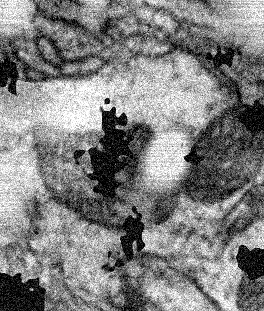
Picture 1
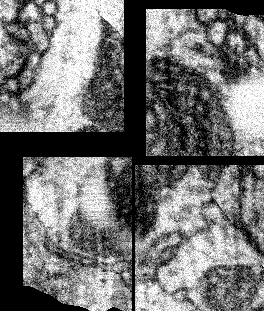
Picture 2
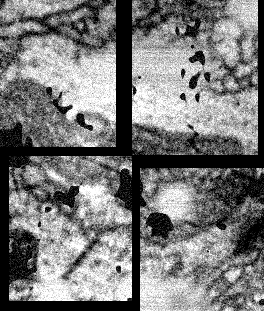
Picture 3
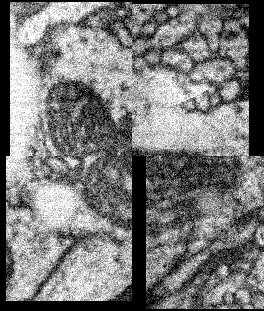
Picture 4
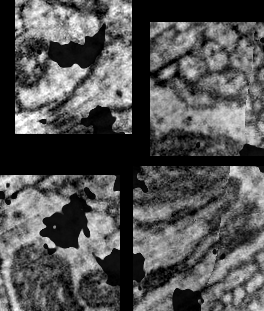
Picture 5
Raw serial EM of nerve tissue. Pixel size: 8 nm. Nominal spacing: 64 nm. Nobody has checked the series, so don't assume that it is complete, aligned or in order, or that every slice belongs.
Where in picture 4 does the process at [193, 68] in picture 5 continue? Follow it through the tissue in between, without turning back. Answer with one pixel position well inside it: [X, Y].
[175, 59]

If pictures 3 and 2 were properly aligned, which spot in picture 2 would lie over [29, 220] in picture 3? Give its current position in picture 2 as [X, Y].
[187, 270]

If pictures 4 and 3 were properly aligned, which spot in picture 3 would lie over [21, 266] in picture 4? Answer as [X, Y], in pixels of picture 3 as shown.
[46, 255]

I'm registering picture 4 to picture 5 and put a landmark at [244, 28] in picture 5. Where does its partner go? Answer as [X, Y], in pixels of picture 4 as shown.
[227, 22]

